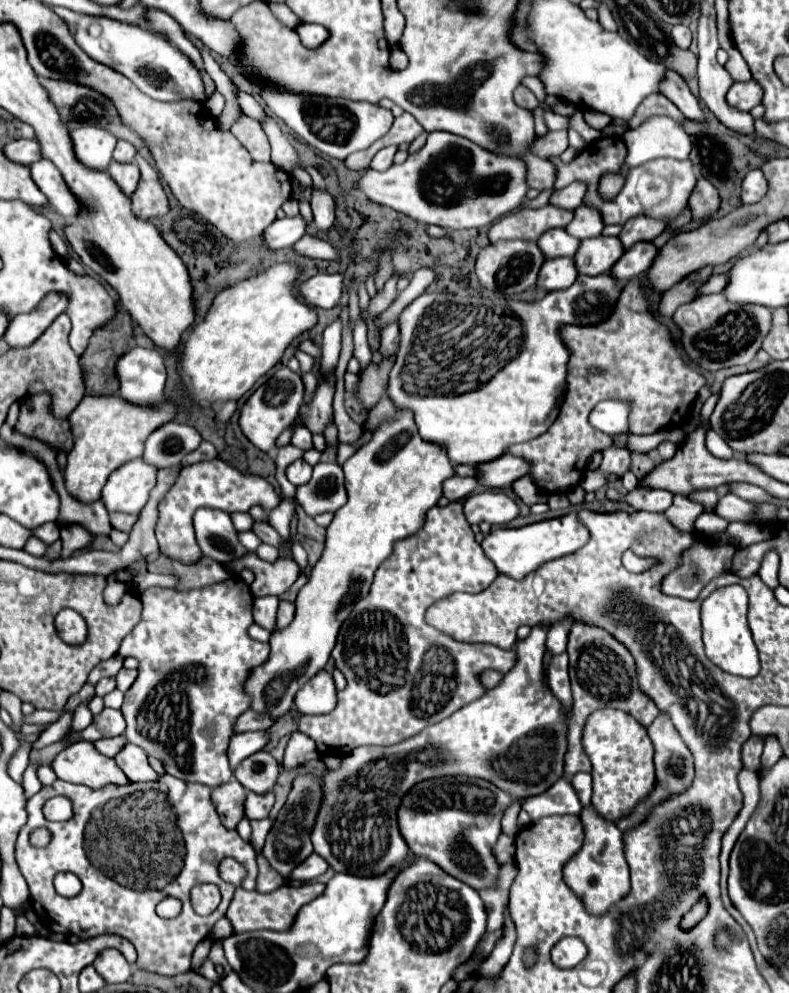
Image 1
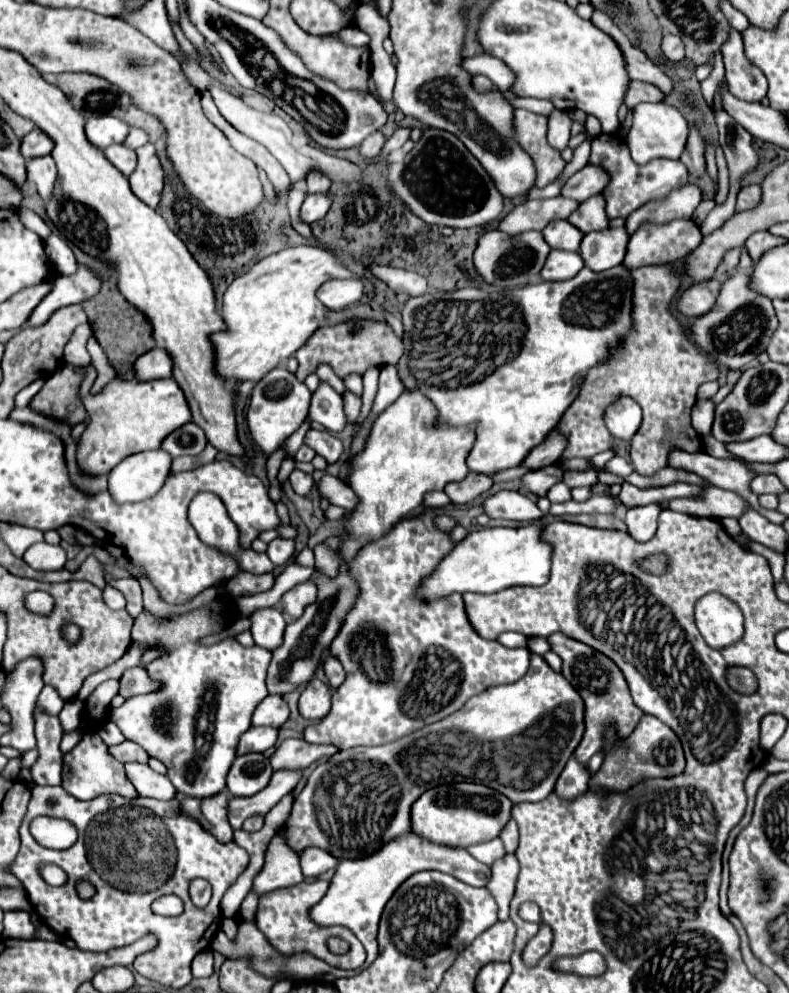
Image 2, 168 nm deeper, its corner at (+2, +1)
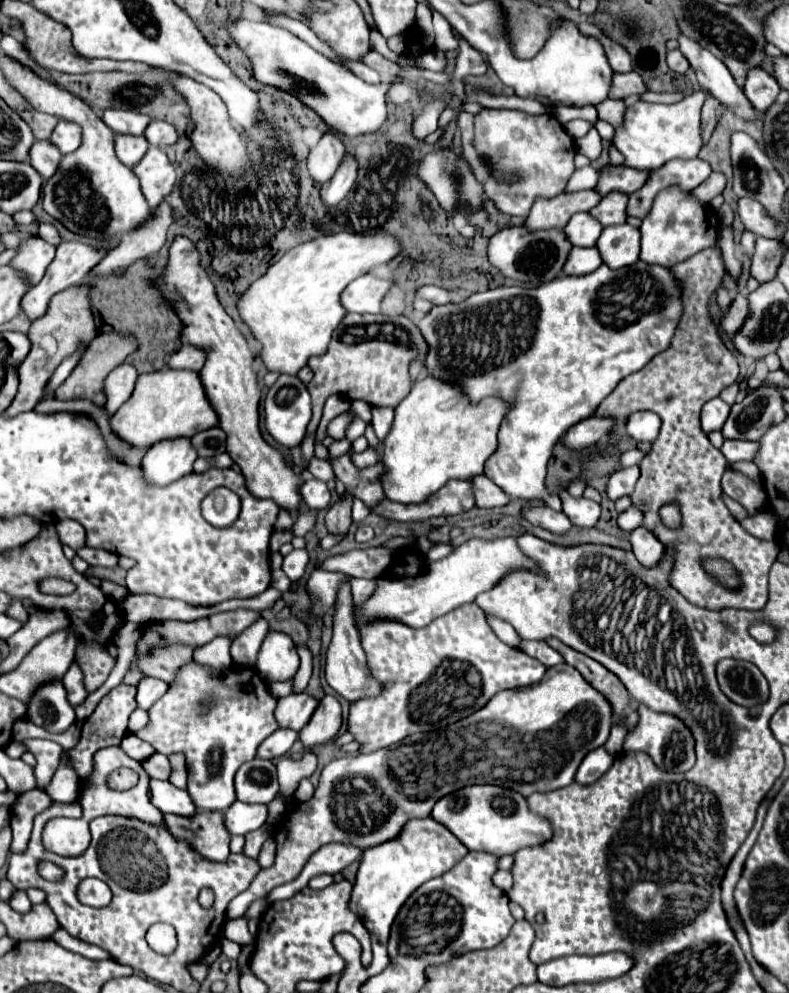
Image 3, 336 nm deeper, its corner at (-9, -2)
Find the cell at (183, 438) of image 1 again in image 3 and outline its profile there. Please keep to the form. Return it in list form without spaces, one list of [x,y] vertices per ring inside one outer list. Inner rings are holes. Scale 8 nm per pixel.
[[[220,427],[206,429],[192,437],[192,443],[200,457],[214,457],[226,451],[226,433]]]

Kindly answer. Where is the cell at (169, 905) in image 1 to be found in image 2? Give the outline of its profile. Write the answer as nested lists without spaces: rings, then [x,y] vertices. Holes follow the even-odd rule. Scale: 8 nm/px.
[[[163,896],[153,902],[153,912],[163,916],[179,916],[183,912],[183,902],[177,896]]]

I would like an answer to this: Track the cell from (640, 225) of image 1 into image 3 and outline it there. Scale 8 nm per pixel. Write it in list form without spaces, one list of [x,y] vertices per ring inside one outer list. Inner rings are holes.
[[[712,173],[702,185],[698,185],[698,189],[692,191],[692,195],[698,197],[702,203],[710,203],[710,199],[720,195],[724,187],[726,187],[726,177],[722,173]]]

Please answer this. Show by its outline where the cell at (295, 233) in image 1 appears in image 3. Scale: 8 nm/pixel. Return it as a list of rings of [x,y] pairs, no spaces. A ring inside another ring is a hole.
[[[346,153],[338,171],[334,173],[334,177],[322,185],[322,191],[320,191],[322,201],[326,205],[338,205],[352,189],[352,185],[356,181],[356,173],[358,173],[358,161],[354,155]]]

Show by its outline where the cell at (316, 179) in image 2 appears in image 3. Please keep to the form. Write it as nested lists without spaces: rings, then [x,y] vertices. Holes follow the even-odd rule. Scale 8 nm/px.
[[[334,129],[326,131],[318,141],[318,145],[308,155],[308,171],[312,179],[316,179],[318,183],[330,181],[344,153],[346,153],[346,147],[342,143],[342,135],[336,133]]]

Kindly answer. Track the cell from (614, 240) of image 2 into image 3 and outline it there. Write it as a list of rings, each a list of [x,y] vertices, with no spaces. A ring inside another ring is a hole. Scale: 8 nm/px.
[[[628,223],[610,225],[602,231],[596,243],[602,261],[610,269],[620,269],[638,261],[640,255],[640,231]]]

